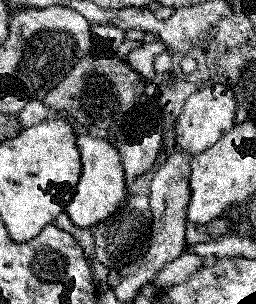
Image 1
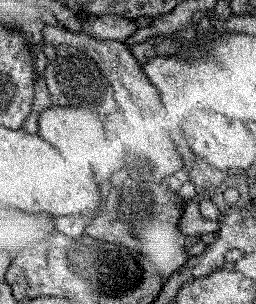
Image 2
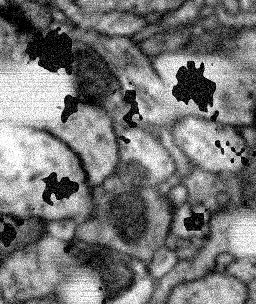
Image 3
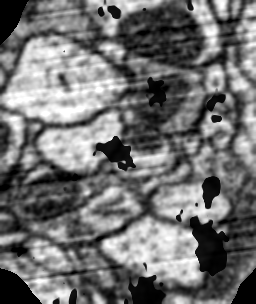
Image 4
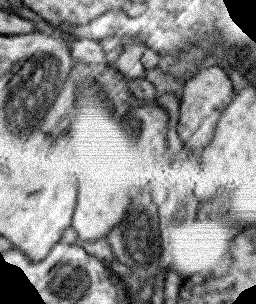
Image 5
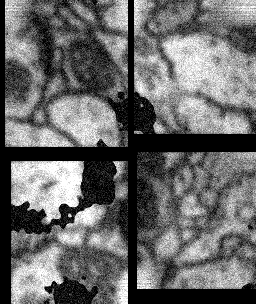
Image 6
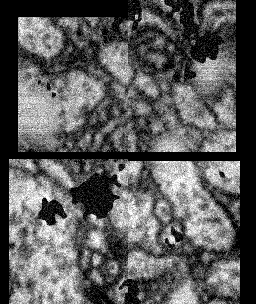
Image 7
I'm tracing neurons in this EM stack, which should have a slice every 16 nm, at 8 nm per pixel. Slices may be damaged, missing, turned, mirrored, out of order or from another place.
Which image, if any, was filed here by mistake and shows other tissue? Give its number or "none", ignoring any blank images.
7

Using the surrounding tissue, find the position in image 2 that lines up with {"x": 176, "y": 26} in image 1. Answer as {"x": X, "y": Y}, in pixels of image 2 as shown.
{"x": 238, "y": 237}

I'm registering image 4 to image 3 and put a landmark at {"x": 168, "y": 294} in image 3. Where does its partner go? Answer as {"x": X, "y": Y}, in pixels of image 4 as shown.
{"x": 238, "y": 55}

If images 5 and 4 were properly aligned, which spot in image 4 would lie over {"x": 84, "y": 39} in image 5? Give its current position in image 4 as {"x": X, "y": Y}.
{"x": 224, "y": 72}

